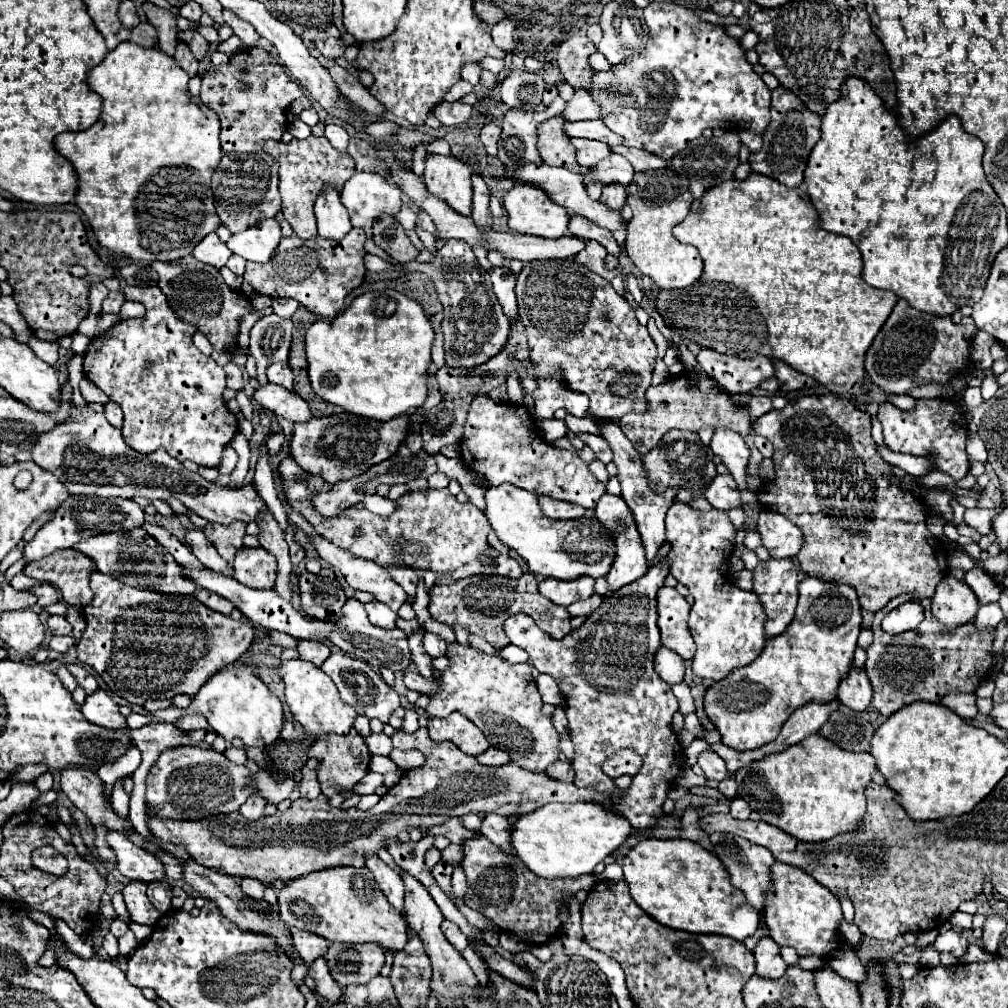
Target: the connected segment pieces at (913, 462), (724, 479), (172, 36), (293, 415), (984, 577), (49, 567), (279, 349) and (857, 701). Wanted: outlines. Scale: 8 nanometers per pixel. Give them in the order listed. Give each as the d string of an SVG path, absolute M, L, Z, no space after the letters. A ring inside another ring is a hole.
M878 445L878 453L892 465L898 467L910 475L926 475L928 473L928 459L926 457L912 457L912 455L902 455L902 453L894 453L884 445Z
M716 475L712 485L706 489L706 499L714 509L734 509L740 507L740 495L736 489L736 481L732 475Z
M144 3L144 13L146 13L146 19L156 27L158 31L158 47L166 53L166 55L174 55L174 49L178 45L176 41L176 33L178 33L178 27L176 27L176 15L170 11L170 9L162 9L162 7L156 7L152 3Z
M266 383L254 391L254 399L272 413L292 421L292 423L304 423L312 419L312 413L308 409L308 403L300 399L296 393L286 391L280 385Z
M972 567L970 571L966 571L964 581L974 591L980 605L988 605L988 603L998 601L1002 587L998 585L998 581L986 569L974 569Z
M58 551L36 563L28 563L24 573L32 579L56 585L64 593L64 601L82 609L92 599L90 575L96 569L92 559L78 551Z
M266 315L256 321L250 331L250 355L258 363L258 381L264 383L266 367L276 361L288 361L288 349L292 343L292 321L278 315Z
M852 667L848 677L842 681L838 689L838 701L850 707L852 711L866 711L870 707L870 699L872 699L872 687L866 673Z

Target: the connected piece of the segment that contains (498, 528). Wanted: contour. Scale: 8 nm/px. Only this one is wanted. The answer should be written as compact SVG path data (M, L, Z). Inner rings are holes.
M498 485L486 489L486 517L496 535L528 563L530 573L554 577L560 581L574 581L578 577L608 575L616 557L614 539L596 517L580 517L576 521L552 521L540 507L538 497L516 489L512 485Z

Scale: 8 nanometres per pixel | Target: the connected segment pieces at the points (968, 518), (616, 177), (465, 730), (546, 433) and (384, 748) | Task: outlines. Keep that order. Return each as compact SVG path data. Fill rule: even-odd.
M1002 503L999 508L994 509L980 509L980 507L966 509L966 513L964 513L964 523L970 525L970 527L974 527L976 531L980 531L982 535L988 535L988 533L990 533L990 525L988 525L988 521L992 519L990 515L996 513L996 511L1002 511L1004 505L1005 503Z
M610 155L606 159L602 159L596 167L590 167L590 171L582 173L582 183L584 187L588 187L590 183L602 183L602 185L612 185L618 183L622 187L630 185L634 175L634 169L630 165L630 161L622 155Z
M456 711L444 719L430 719L428 735L434 743L450 741L460 751L464 751L466 755L472 755L472 757L484 753L490 747L484 733L480 733L480 729L476 729L476 725L472 725L466 717L462 717Z
M544 419L540 423L540 437L548 443L560 439L566 435L566 423L564 421L558 421L558 419Z
M372 733L366 737L366 745L372 755L388 755L392 751L392 739L384 733Z

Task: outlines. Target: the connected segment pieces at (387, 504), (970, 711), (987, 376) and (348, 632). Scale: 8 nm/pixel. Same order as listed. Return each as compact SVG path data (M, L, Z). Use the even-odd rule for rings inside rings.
M364 495L364 507L372 513L378 513L378 515L388 515L392 513L392 509L396 507L394 501L386 499L386 497L380 497L380 495Z
M948 693L946 697L942 697L940 699L940 703L944 705L944 707L948 707L950 711L954 711L956 715L960 715L960 717L966 717L966 719L972 719L972 717L976 717L976 713L978 713L978 709L976 709L976 695L972 693Z
M986 369L986 371L984 371L984 381L982 381L980 391L982 391L982 399L984 399L984 401L992 399L992 397L994 397L994 393L998 391L998 385L996 385L994 371L992 371L992 369Z
M350 597L344 607L342 613L336 621L334 631L328 633L328 641L332 645L336 645L338 649L342 649L344 653L348 653L350 657L362 659L366 663L370 663L374 669L380 667L388 667L392 671L406 671L410 665L410 651L408 651L408 639L404 635L404 631L400 629L392 629L392 631L384 631L384 629L376 629L368 617L366 611L362 607L360 601L356 601L354 597Z

